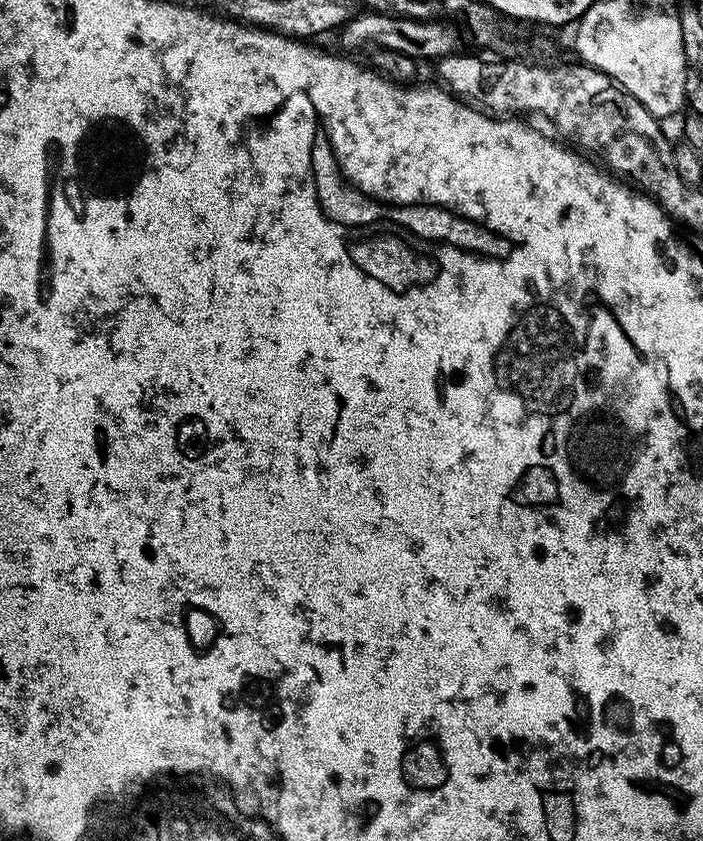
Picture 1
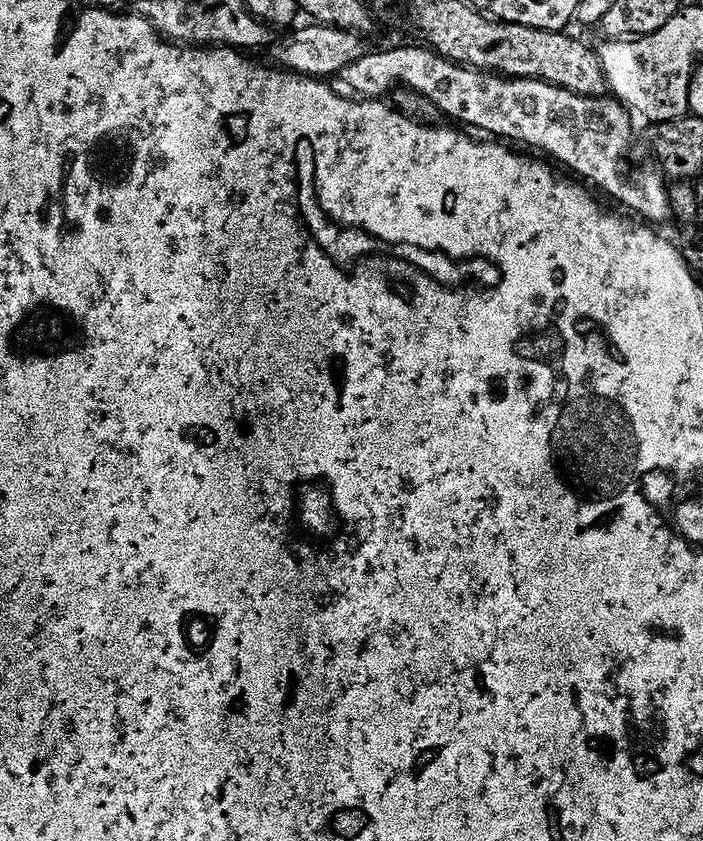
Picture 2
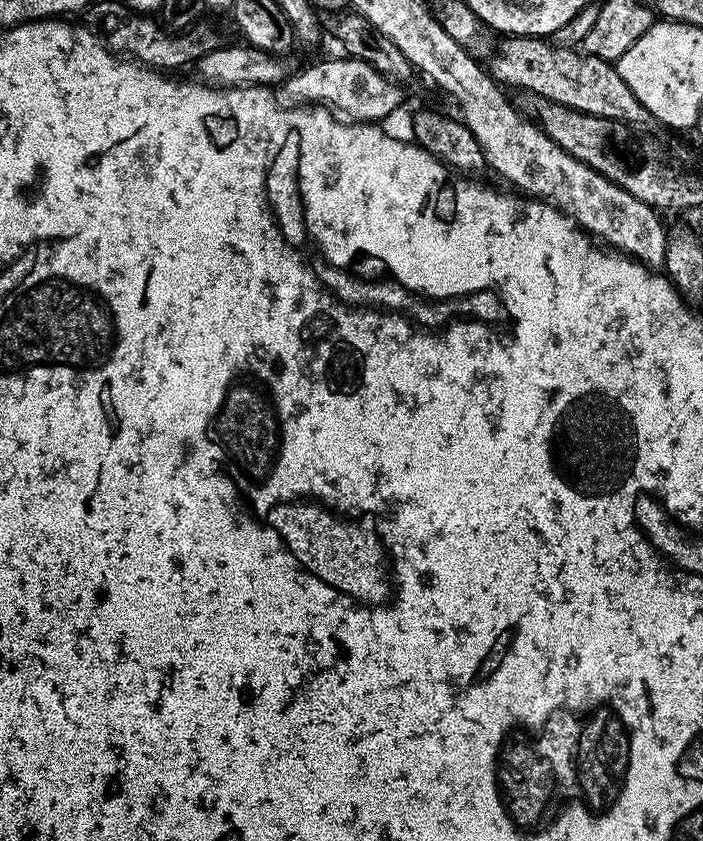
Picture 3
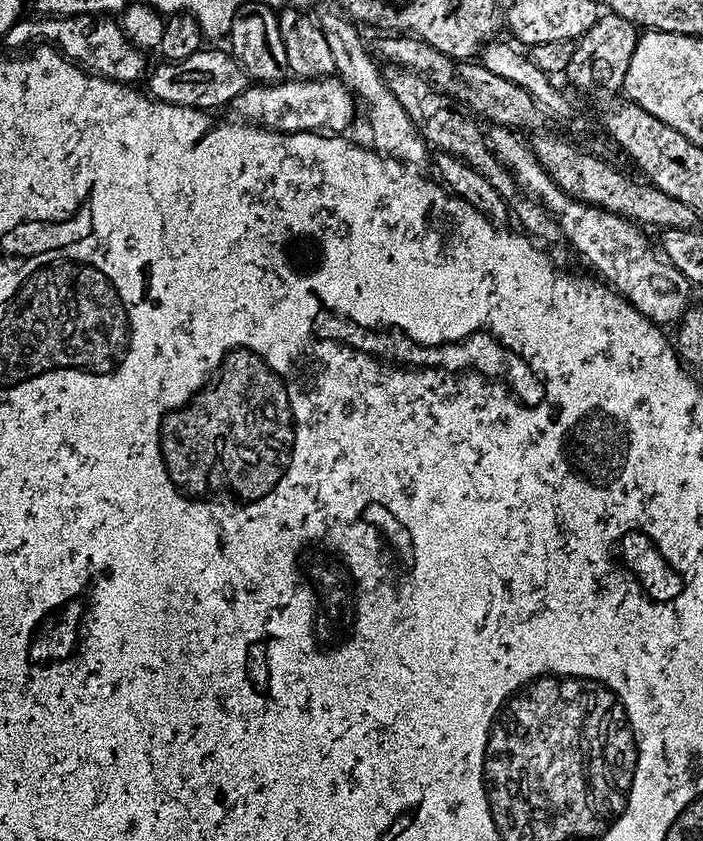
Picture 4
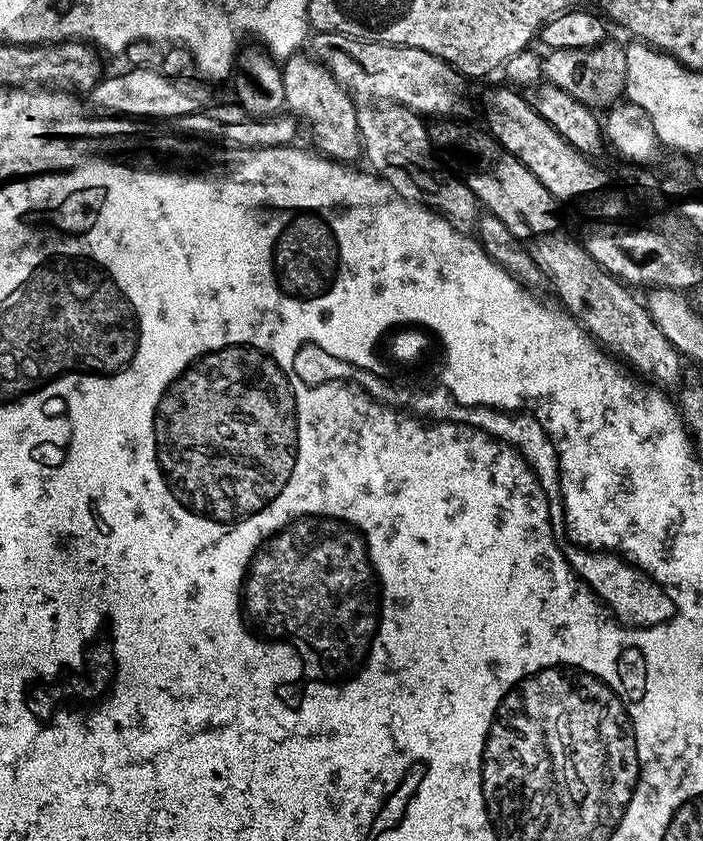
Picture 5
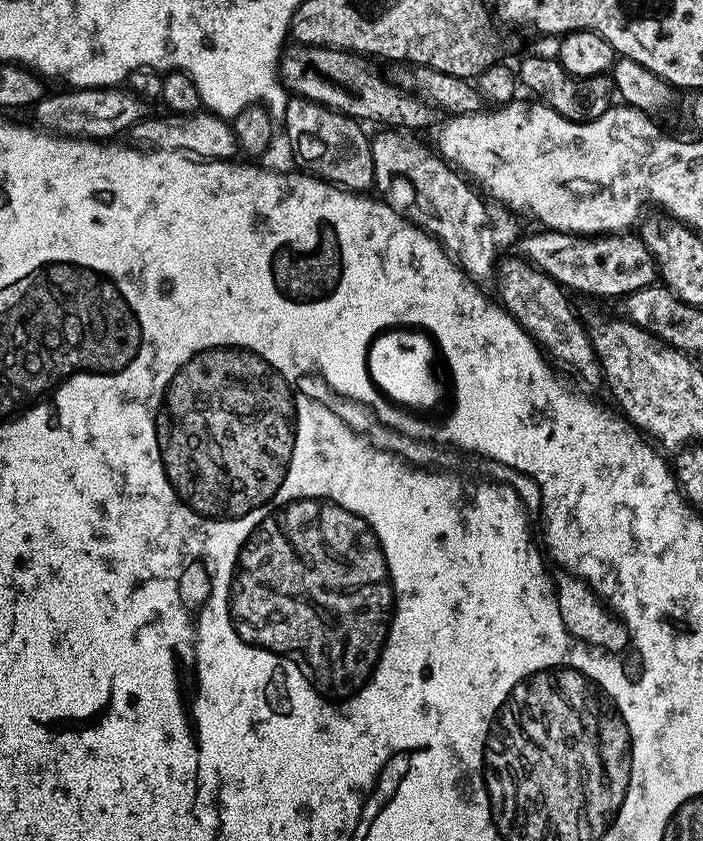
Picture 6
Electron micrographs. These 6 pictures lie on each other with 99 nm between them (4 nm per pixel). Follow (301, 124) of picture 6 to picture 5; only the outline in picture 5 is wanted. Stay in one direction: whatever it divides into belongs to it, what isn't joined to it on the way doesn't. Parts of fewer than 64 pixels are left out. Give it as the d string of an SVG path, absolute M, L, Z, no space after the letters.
M304 52L296 53L288 60L283 61L281 76L283 78L285 107L303 123L306 121L311 125L310 134L314 140L313 147L329 159L339 160L339 162L347 164L355 163L355 159L360 158L363 153L363 143L358 130L358 106L351 93L344 89L325 67Z

